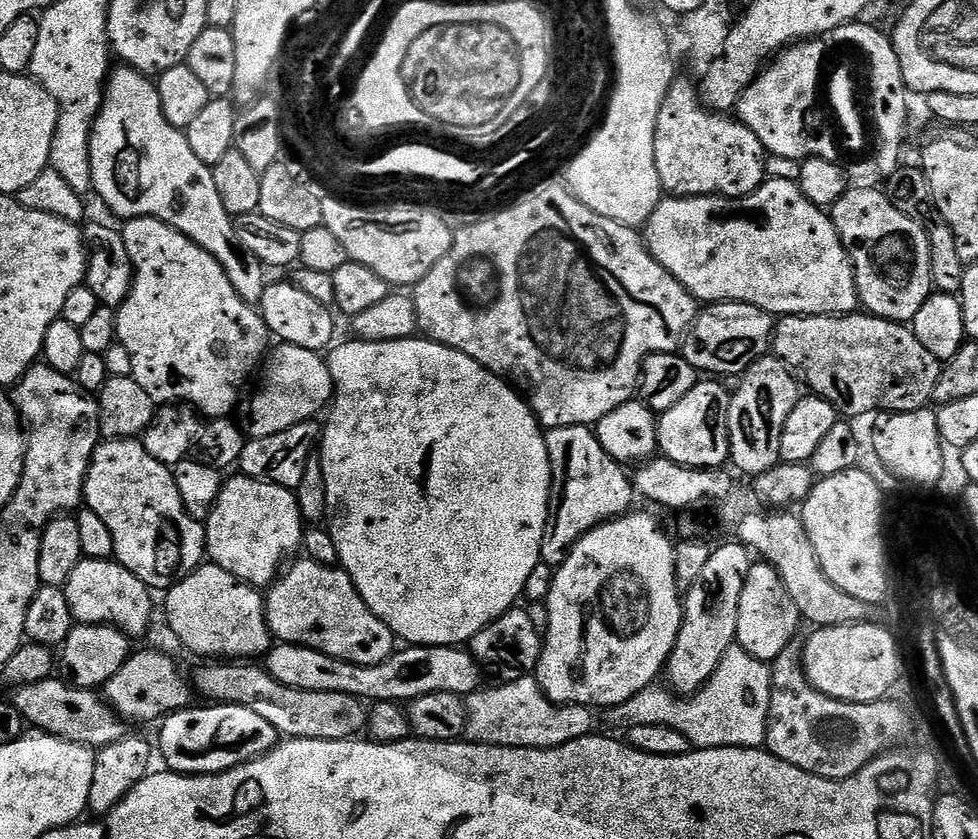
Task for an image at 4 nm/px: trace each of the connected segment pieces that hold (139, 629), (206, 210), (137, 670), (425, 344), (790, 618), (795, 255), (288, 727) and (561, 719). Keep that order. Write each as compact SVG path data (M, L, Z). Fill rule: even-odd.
M115 559L81 560L78 566L74 566L74 572L63 589L76 624L110 624L125 636L135 638L147 630L152 620L153 593Z
M120 66L108 77L104 90L104 104L100 107L96 121L92 124L92 137L88 143L90 156L90 170L92 171L92 187L95 195L100 195L100 200L116 216L121 216L121 221L142 218L154 218L166 222L174 230L186 234L202 250L206 250L226 270L226 278L230 278L230 286L238 293L247 304L259 305L264 285L266 283L266 269L242 242L236 237L234 218L222 206L222 197L214 186L214 174L211 167L204 164L190 150L187 135L181 129L170 126L162 114L160 95L156 84L143 72L135 68Z
M136 652L129 655L128 661L104 683L103 699L124 720L163 721L171 712L178 712L189 707L191 696L194 696L186 676L164 652Z
M348 338L345 344L339 344L326 356L334 391L326 412L328 425L322 428L318 440L318 459L324 475L328 503L326 527L334 538L334 546L338 546L339 567L354 582L366 606L370 606L373 614L405 645L421 648L467 645L486 626L502 618L502 614L511 608L517 607L524 595L526 580L534 568L542 563L540 551L548 525L548 499L552 489L552 467L545 433L528 407L527 399L515 387L456 348L431 338L394 342Z
M763 562L751 565L744 579L742 596L738 602L738 622L736 623L736 644L745 648L755 660L771 662L793 643L796 627L802 624L799 610L794 606L782 578Z
M765 179L758 190L754 190L749 196L682 196L679 198L661 199L659 206L650 214L647 224L642 229L644 244L648 252L658 261L666 271L671 274L688 293L698 302L708 304L722 304L735 302L737 304L749 304L758 306L764 312L768 312L773 318L785 316L850 316L857 311L860 304L860 296L856 293L856 270L852 266L852 259L848 251L842 246L840 236L832 224L832 217L823 207L812 204L804 196L797 181L784 181Z
M208 662L205 668L197 670L190 676L190 684L197 693L205 696L205 701L218 704L233 704L246 706L254 710L274 726L274 730L284 738L293 740L351 740L359 737L365 731L368 723L368 713L365 705L350 694L330 694L314 690L294 690L290 686L282 686L263 667L255 668L252 662Z
M523 676L520 680L504 682L501 688L484 688L481 692L472 692L464 700L465 728L464 736L474 744L493 744L507 748L561 748L572 740L589 735L593 731L593 709L583 704L559 705L552 703L532 676Z

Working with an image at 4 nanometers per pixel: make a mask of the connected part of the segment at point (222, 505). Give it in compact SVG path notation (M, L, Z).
M236 474L233 480L223 481L216 503L208 513L204 530L206 556L211 563L234 574L236 580L264 590L277 579L284 556L301 551L305 531L293 489Z

